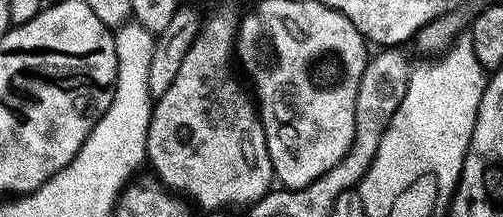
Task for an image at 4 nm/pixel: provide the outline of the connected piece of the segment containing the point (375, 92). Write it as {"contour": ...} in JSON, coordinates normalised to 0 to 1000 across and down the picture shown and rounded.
{"contour":[[[761,221],[753,253],[740,263],[718,350],[718,387],[710,406],[710,498],[706,502],[706,659],[694,682],[694,700],[674,742],[662,779],[656,779],[658,820],[648,802],[632,816],[642,857],[674,857],[678,885],[694,866],[694,848],[720,820],[750,682],[757,664],[757,627],[765,627],[765,590],[773,590],[773,553],[781,553],[781,516],[797,479],[797,461],[809,419],[809,364],[813,355],[813,300],[809,267],[793,221]]]}

